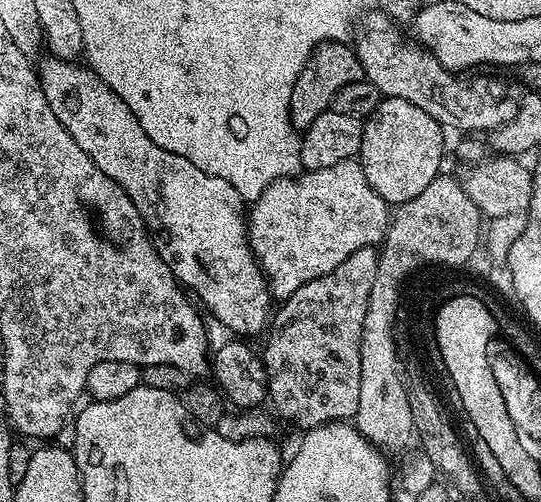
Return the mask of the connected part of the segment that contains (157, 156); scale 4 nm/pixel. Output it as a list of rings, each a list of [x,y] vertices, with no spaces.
[[[53,55],[46,57],[38,65],[38,76],[40,84],[44,86],[48,106],[54,111],[54,115],[58,115],[66,131],[70,131],[74,143],[78,143],[78,147],[86,151],[98,171],[114,179],[114,183],[118,183],[118,187],[126,191],[140,213],[143,224],[149,230],[152,228],[164,233],[164,237],[155,238],[154,244],[160,258],[176,274],[176,280],[185,290],[193,294],[196,292],[200,296],[199,304],[208,305],[209,311],[213,313],[211,316],[232,329],[233,334],[244,339],[253,339],[260,332],[261,336],[270,325],[270,294],[264,272],[260,270],[260,265],[252,256],[252,248],[248,246],[245,198],[240,196],[233,185],[226,183],[226,179],[218,179],[194,167],[190,159],[158,147],[158,143],[154,143],[154,139],[150,139],[150,135],[142,131],[142,123],[138,123],[130,107],[126,107],[123,99],[87,64],[62,61]]]

